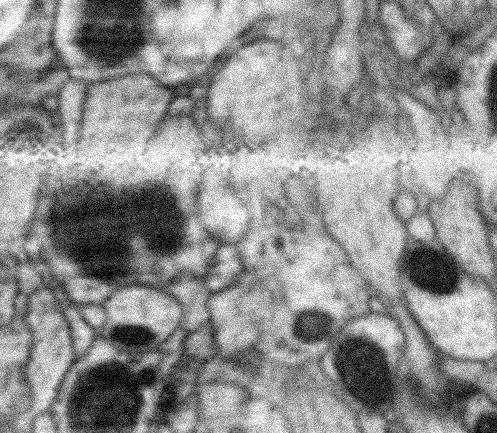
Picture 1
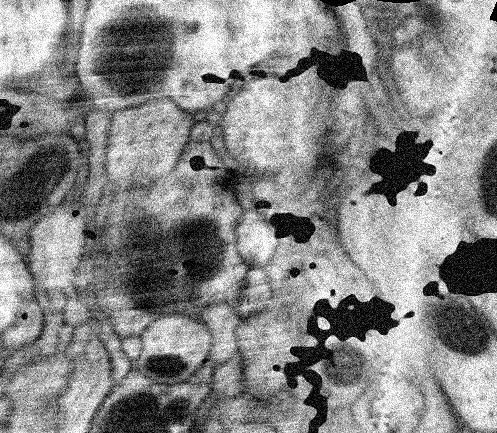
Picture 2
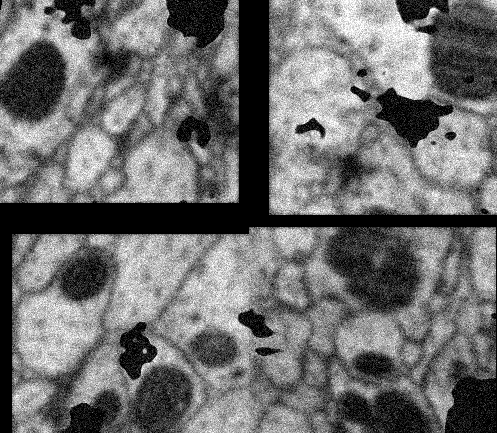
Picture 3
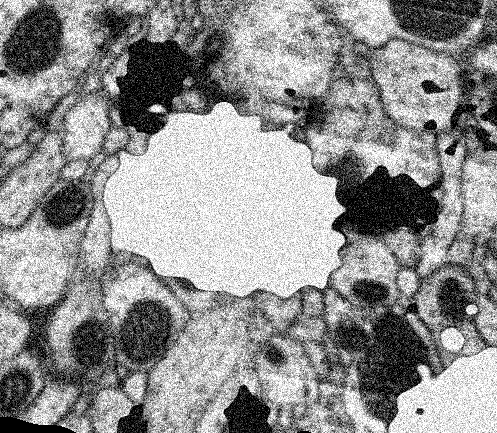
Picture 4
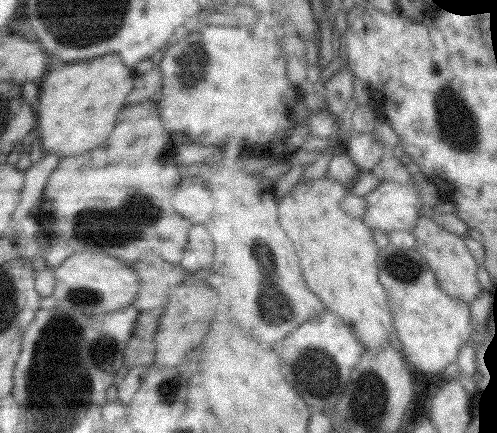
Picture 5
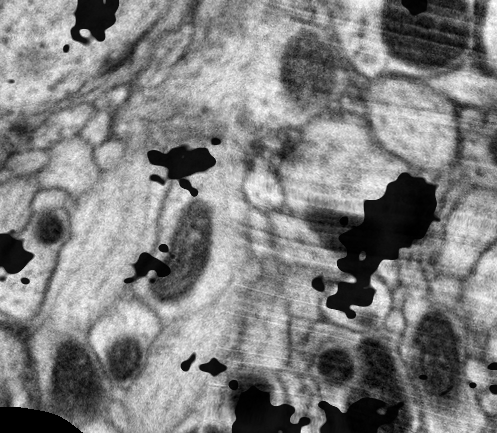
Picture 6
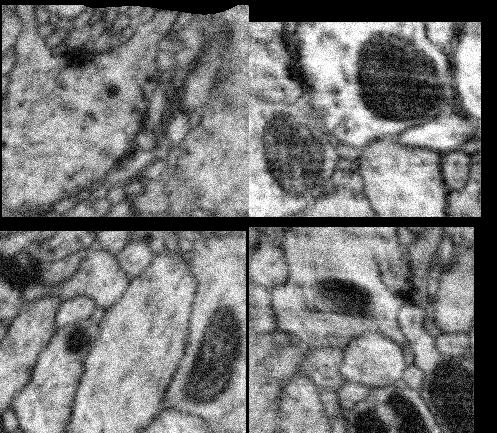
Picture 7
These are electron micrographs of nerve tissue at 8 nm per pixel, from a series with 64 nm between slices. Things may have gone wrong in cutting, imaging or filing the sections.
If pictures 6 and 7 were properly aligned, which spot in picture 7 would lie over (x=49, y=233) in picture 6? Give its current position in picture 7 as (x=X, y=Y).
(x=75, y=342)

